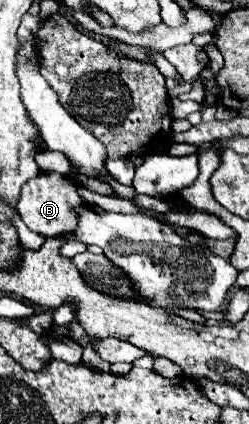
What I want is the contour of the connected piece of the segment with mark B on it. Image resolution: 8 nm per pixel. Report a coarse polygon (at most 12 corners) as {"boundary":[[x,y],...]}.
{"boundary":[[40,172],[22,186],[18,214],[32,232],[66,236],[78,226],[76,184]]}

